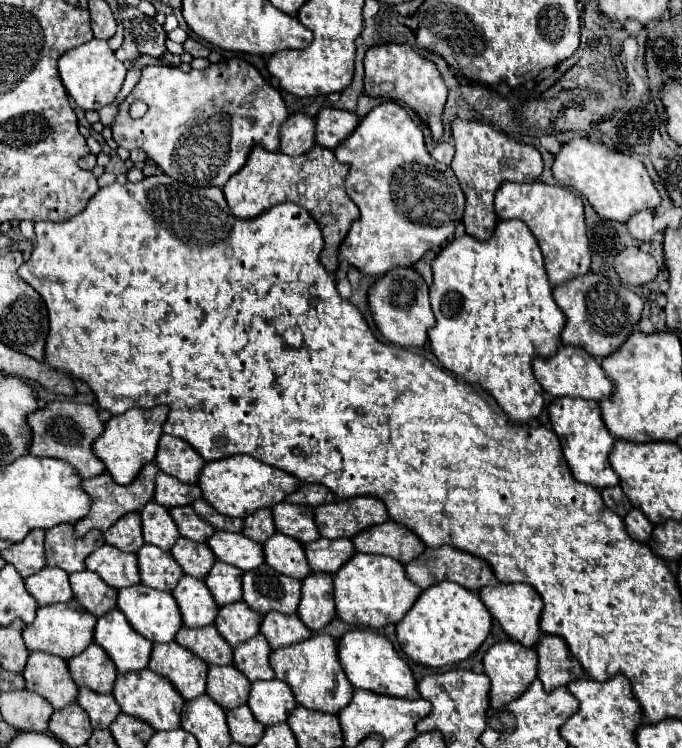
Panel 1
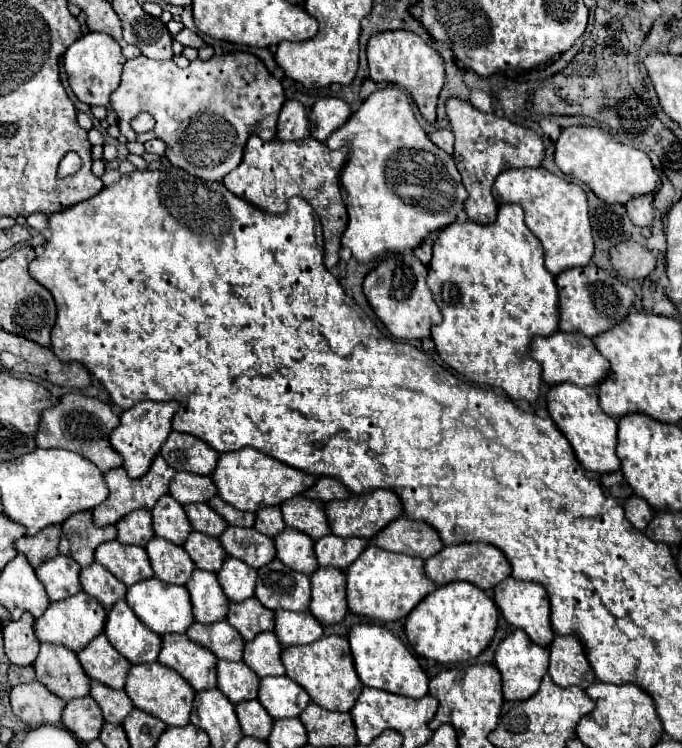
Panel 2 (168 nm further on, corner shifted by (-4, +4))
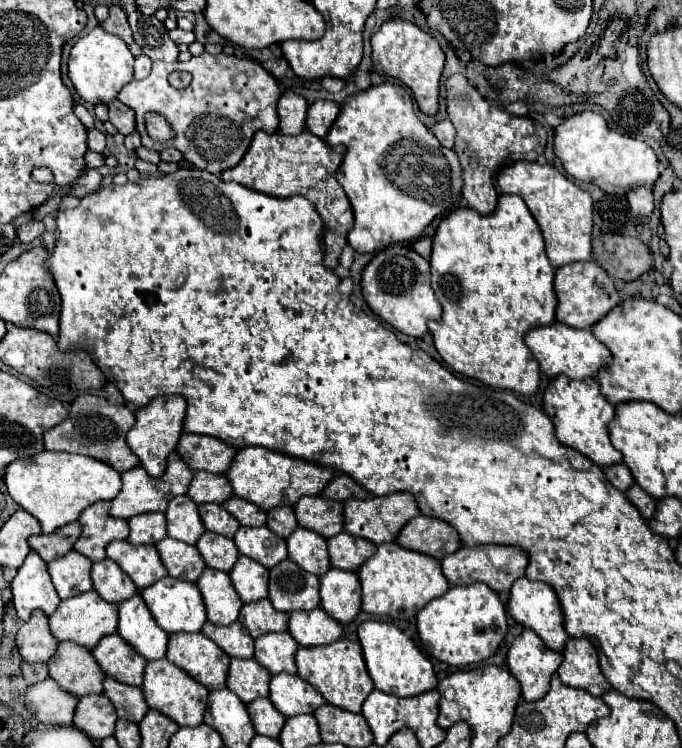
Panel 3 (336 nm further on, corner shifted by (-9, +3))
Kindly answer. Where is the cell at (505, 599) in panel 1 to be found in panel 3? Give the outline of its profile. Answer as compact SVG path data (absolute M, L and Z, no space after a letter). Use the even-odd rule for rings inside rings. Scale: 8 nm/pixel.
M527 577L517 579L509 591L507 609L517 623L521 623L527 629L533 629L549 649L563 651L565 641L567 641L567 633L563 629L563 613L561 613L561 605L555 591L547 583L529 581Z

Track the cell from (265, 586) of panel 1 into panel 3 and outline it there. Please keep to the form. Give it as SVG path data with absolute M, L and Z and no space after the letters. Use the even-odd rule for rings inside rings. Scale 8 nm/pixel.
M285 559L269 571L269 599L277 611L311 611L319 607L319 577Z

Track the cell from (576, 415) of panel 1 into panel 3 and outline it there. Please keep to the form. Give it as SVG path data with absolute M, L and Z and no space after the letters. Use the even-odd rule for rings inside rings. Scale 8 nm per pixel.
M555 377L543 395L543 407L555 425L557 439L563 445L583 453L599 467L609 467L623 461L621 453L609 441L609 423L615 419L615 409L601 395L597 379L589 377L575 381L567 377Z

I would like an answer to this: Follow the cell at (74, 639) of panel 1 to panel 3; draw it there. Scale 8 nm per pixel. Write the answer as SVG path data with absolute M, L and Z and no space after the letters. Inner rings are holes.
M87 591L81 595L69 597L69 599L61 601L59 607L55 609L55 613L49 617L49 629L57 641L73 641L73 643L91 651L101 637L115 633L117 605L103 601L95 591Z

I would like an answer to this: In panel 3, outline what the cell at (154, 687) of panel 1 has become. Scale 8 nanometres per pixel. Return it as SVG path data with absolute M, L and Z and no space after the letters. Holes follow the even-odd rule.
M167 659L147 663L145 673L143 673L141 691L143 691L143 697L145 697L147 705L149 705L149 709L161 711L169 719L173 719L177 725L181 725L181 727L201 725L203 713L205 713L205 707L207 707L209 691L201 683L197 683L193 677L189 677L183 669L169 663Z

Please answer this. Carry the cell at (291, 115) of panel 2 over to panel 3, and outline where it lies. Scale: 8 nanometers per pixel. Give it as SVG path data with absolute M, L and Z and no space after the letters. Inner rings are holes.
M287 91L277 105L279 113L279 131L283 135L299 135L305 131L305 117L307 117L307 101L293 93Z

